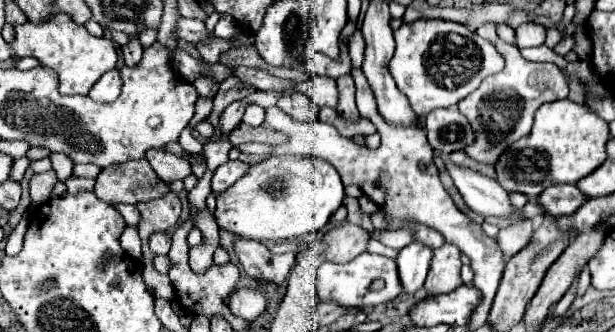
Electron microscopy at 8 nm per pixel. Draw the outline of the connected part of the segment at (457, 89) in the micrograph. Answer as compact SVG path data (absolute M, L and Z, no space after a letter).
M440 18L416 20L412 24L402 24L394 32L394 38L396 52L390 60L390 74L418 116L426 116L436 108L456 106L464 96L474 92L484 78L504 68L502 54L494 44L458 22Z

